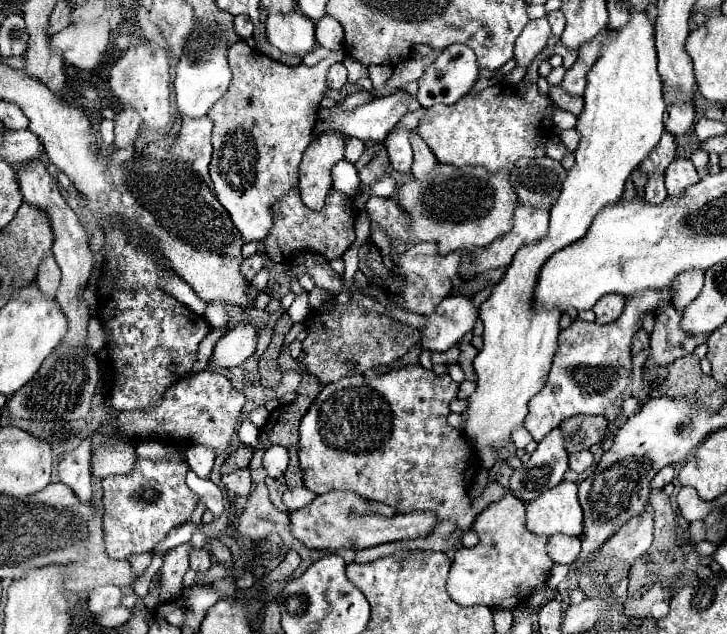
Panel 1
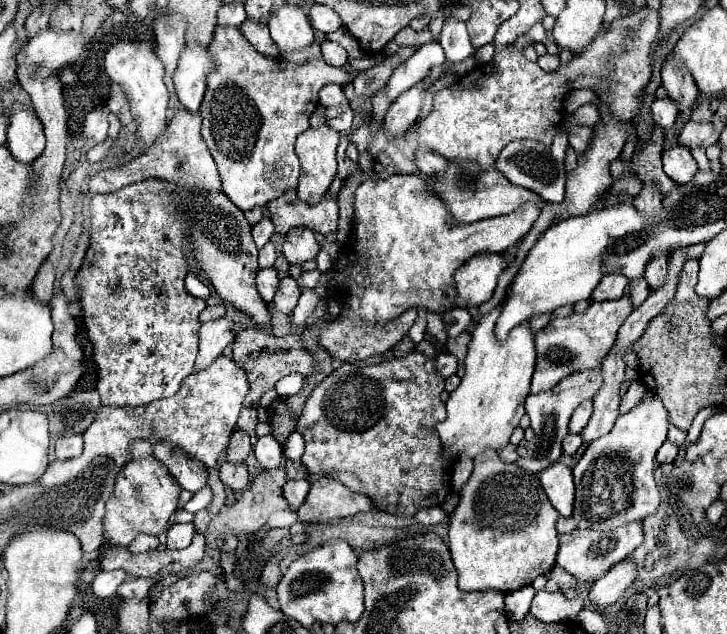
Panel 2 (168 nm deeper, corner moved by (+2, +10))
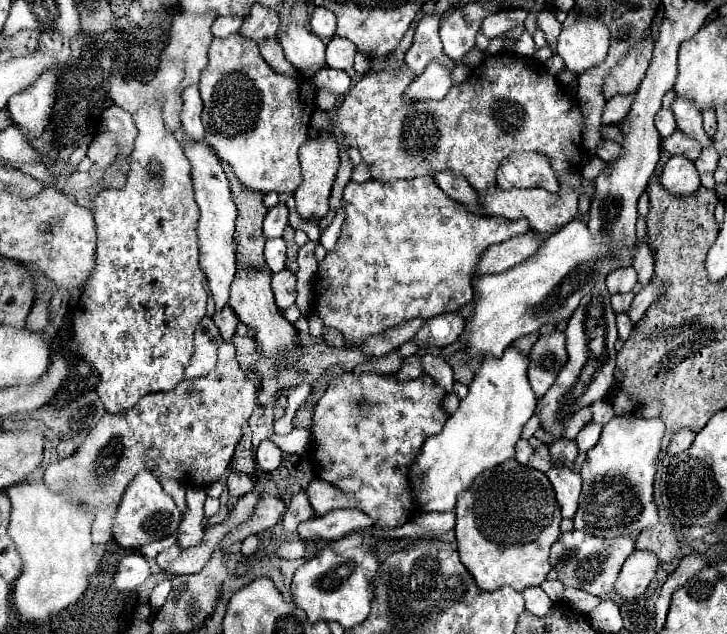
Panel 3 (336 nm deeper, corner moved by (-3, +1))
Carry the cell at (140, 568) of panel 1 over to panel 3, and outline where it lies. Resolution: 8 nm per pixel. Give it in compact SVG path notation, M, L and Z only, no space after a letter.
M164 537L164 539L160 539L160 541L152 541L152 543L148 543L148 545L144 545L144 547L140 547L140 553L144 555L144 557L148 557L148 559L154 559L160 551L164 551L164 549L168 549L170 545L174 545L176 543L176 537Z

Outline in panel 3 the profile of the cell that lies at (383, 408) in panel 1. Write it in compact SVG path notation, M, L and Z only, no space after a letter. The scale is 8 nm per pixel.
M344 373L328 385L326 393L314 407L314 419L310 427L314 433L314 473L324 481L332 481L332 485L340 487L344 493L352 495L358 503L358 509L372 517L374 527L404 525L414 515L414 499L408 481L408 469L414 463L424 439L440 433L448 419L446 411L440 409L444 395L444 387L440 387L426 373L406 383L400 383L390 375Z

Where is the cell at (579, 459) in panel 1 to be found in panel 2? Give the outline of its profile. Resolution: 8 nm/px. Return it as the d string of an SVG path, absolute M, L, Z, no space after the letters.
M567 434L567 438L563 440L563 452L565 452L565 454L569 454L569 456L573 456L581 444L583 444L583 438L581 438L581 436Z

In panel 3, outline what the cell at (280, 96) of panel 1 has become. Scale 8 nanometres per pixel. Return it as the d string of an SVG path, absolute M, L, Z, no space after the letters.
M238 33L232 35L232 37L226 37L226 39L214 39L212 45L210 45L210 51L208 51L208 65L206 69L202 71L202 79L200 79L200 97L204 101L204 111L202 111L202 121L204 121L204 127L206 127L206 143L212 145L218 153L218 157L228 163L232 167L232 171L236 173L236 177L240 179L242 185L246 185L248 189L252 191L260 191L260 193L292 193L298 189L298 185L302 183L302 175L300 175L300 161L298 161L298 149L306 143L308 139L308 125L310 125L310 117L312 117L312 111L314 111L314 91L310 87L310 83L306 79L296 79L296 85L292 89L290 85L290 77L286 75L280 75L276 73L266 61L264 57L260 55L258 51L258 45L254 41L248 41L244 37L240 37Z

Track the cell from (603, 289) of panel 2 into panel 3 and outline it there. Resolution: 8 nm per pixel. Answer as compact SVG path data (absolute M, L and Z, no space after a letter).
M632 265L628 267L620 267L616 271L612 271L608 277L606 277L606 285L608 285L608 291L614 295L614 293L628 293L632 291L632 287L636 285L636 271Z

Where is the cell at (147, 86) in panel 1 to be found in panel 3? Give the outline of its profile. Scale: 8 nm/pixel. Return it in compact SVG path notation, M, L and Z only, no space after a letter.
M140 109L138 111L138 119L136 119L136 127L138 127L138 141L136 147L130 155L130 167L136 165L136 169L130 169L128 173L128 181L122 189L110 189L110 193L98 193L94 197L94 221L96 221L96 231L98 231L98 249L96 249L96 269L92 273L92 277L86 281L84 285L84 293L74 309L72 321L74 321L74 335L72 335L72 343L78 347L78 351L82 353L84 361L98 373L98 387L96 393L102 399L106 411L110 413L122 413L130 407L134 407L138 403L140 397L144 397L146 393L154 393L154 391L170 391L174 389L182 379L184 379L184 369L192 357L192 347L194 347L194 329L196 325L202 321L202 317L206 315L206 289L204 289L204 271L200 269L198 263L198 235L196 235L196 225L198 225L198 205L194 201L194 189L192 189L192 179L190 179L190 163L182 151L182 145L176 141L176 137L172 133L168 133L164 129L164 121L162 121L162 111L160 109Z

